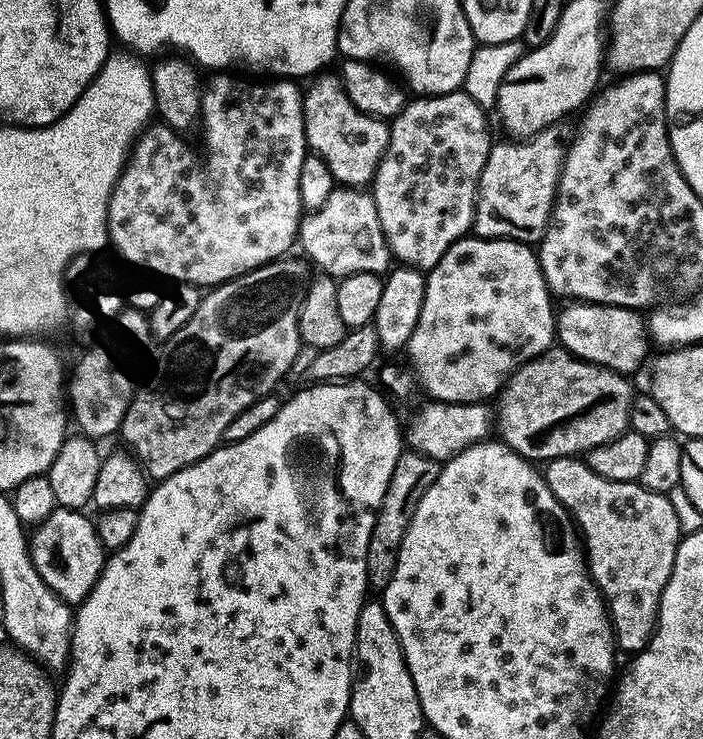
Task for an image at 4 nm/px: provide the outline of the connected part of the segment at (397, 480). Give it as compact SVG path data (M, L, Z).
M408 450L398 458L398 466L394 466L394 478L390 478L386 498L382 498L380 512L376 515L374 534L370 538L368 583L373 593L383 594L390 586L400 565L400 551L410 530L410 522L414 522L414 514L418 514L418 506L422 498L426 498L430 486L438 482L441 467L441 461L424 456L421 452Z

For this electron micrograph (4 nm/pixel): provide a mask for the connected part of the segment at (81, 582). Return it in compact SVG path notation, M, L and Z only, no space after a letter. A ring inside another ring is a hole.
M57 507L56 512L50 514L50 518L46 518L46 522L30 536L32 561L38 574L42 574L46 586L50 586L52 592L57 592L69 606L84 603L104 573L106 563L106 553L98 538L96 525L84 515L83 511L72 512L69 508Z

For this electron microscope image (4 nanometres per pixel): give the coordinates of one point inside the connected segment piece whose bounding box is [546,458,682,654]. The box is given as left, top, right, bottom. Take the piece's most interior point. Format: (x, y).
(625, 528)

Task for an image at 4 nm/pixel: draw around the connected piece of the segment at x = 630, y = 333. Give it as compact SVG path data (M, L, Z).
M568 302L563 306L558 312L558 340L563 351L621 374L633 374L647 362L650 328L639 311L583 302Z

